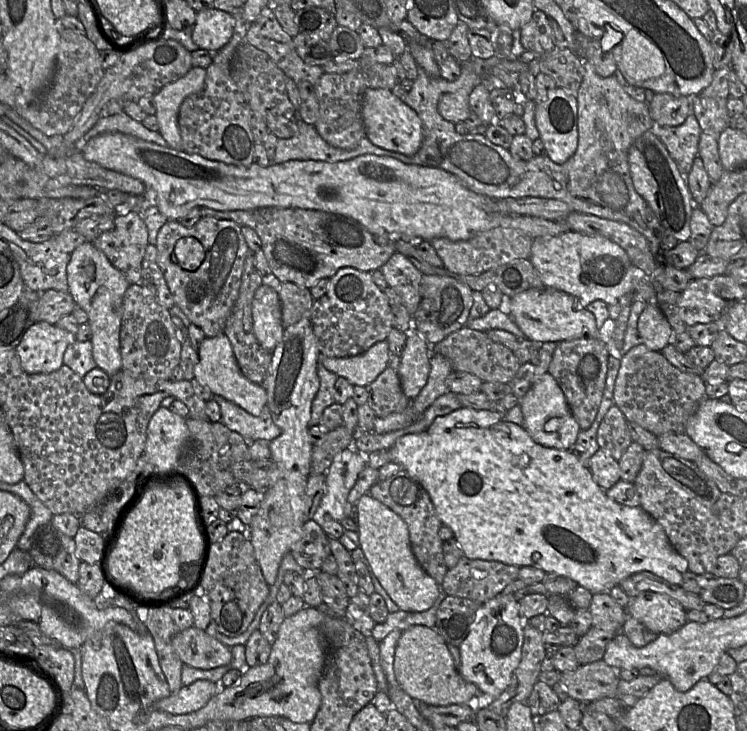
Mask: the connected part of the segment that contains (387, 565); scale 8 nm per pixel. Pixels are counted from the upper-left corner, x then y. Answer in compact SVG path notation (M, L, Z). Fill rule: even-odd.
M369 494L363 495L355 507L358 513L360 548L373 574L389 597L402 611L423 612L430 609L440 595L441 585L417 562L411 549L409 530L405 521Z

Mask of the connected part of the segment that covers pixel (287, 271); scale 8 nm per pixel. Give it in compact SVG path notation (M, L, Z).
M268 207L268 208L260 208L260 209L254 209L254 210L216 211L216 210L212 210L212 209L209 209L209 208L200 208L200 213L201 213L202 217L213 217L213 218L220 219L220 220L229 220L229 221L235 222L239 226L246 226L248 228L253 229L256 232L256 234L258 235L258 237L259 237L259 239L261 241L261 251L264 253L264 256L265 256L265 258L267 260L267 263L268 263L268 265L270 267L271 274L273 274L280 281L280 283L294 283L297 286L303 287L303 288L306 288L306 289L311 289L312 287L314 287L323 278L327 278L327 279L331 278L333 275L336 274L336 272L338 270L340 270L342 268L350 267L350 268L354 268L356 270L360 270L360 271L364 271L364 272L365 271L366 272L372 272L372 271L375 271L375 270L379 270L381 268L381 266L384 265L389 260L389 258L396 252L395 244L394 244L395 238L400 238L400 237L391 237L391 241L389 243L387 243L386 245L378 245L378 244L376 244L373 241L373 235L364 226L362 226L357 221L355 221L355 220L353 220L353 219L351 219L349 217L343 216L343 215L332 214L332 213L323 212L323 211L319 211L319 210L300 209L300 208L274 208L274 207Z

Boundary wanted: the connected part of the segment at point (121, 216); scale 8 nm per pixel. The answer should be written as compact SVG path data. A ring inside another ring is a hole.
M123 210L115 216L112 230L101 234L93 245L107 257L130 285L142 281L142 261L148 243L148 231L143 216Z

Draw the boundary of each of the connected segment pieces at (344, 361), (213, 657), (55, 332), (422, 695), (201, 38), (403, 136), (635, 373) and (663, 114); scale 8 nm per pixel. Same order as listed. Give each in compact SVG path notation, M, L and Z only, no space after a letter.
M384 340L362 354L344 358L321 357L321 362L327 370L346 378L352 385L367 386L388 367L388 357L388 342Z
M195 626L175 635L172 645L183 664L197 669L214 669L232 660L230 647Z
M44 321L34 323L15 348L22 369L28 374L48 374L63 365L72 335Z
M414 625L403 631L395 651L394 673L400 688L418 703L467 704L473 697L483 694L475 684L462 677L446 641L435 628Z
M206 8L196 12L191 37L199 49L214 53L229 42L234 26L231 13Z
M366 89L362 99L362 117L366 137L377 147L410 156L420 148L422 122L415 111L389 89Z
M638 344L626 352L620 359L620 367L615 380L613 401L624 414L627 422L634 422L656 436L672 432L685 433L688 419L698 406L707 399L706 383L701 376L682 372L672 365L660 352L651 351L645 345Z
M656 93L649 104L649 112L655 125L680 126L692 113L692 99Z

